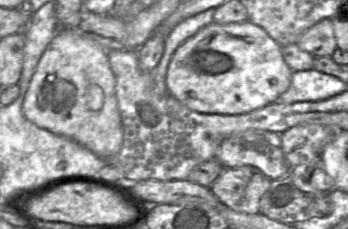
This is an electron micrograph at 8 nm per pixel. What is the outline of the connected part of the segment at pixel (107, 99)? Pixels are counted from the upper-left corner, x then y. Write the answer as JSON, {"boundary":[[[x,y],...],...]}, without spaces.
{"boundary":[[[59,29],[39,60],[22,111],[39,128],[68,137],[104,160],[114,160],[123,146],[124,131],[107,53],[95,41]]]}

